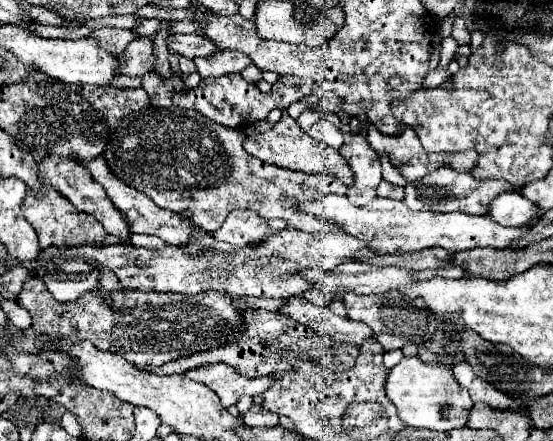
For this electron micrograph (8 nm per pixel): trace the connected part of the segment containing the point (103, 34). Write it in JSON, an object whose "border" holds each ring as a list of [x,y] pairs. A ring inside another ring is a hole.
{"border":[[[98,28],[90,32],[90,38],[94,38],[102,50],[120,56],[124,52],[124,46],[134,38],[140,38],[140,34],[126,28]]]}

